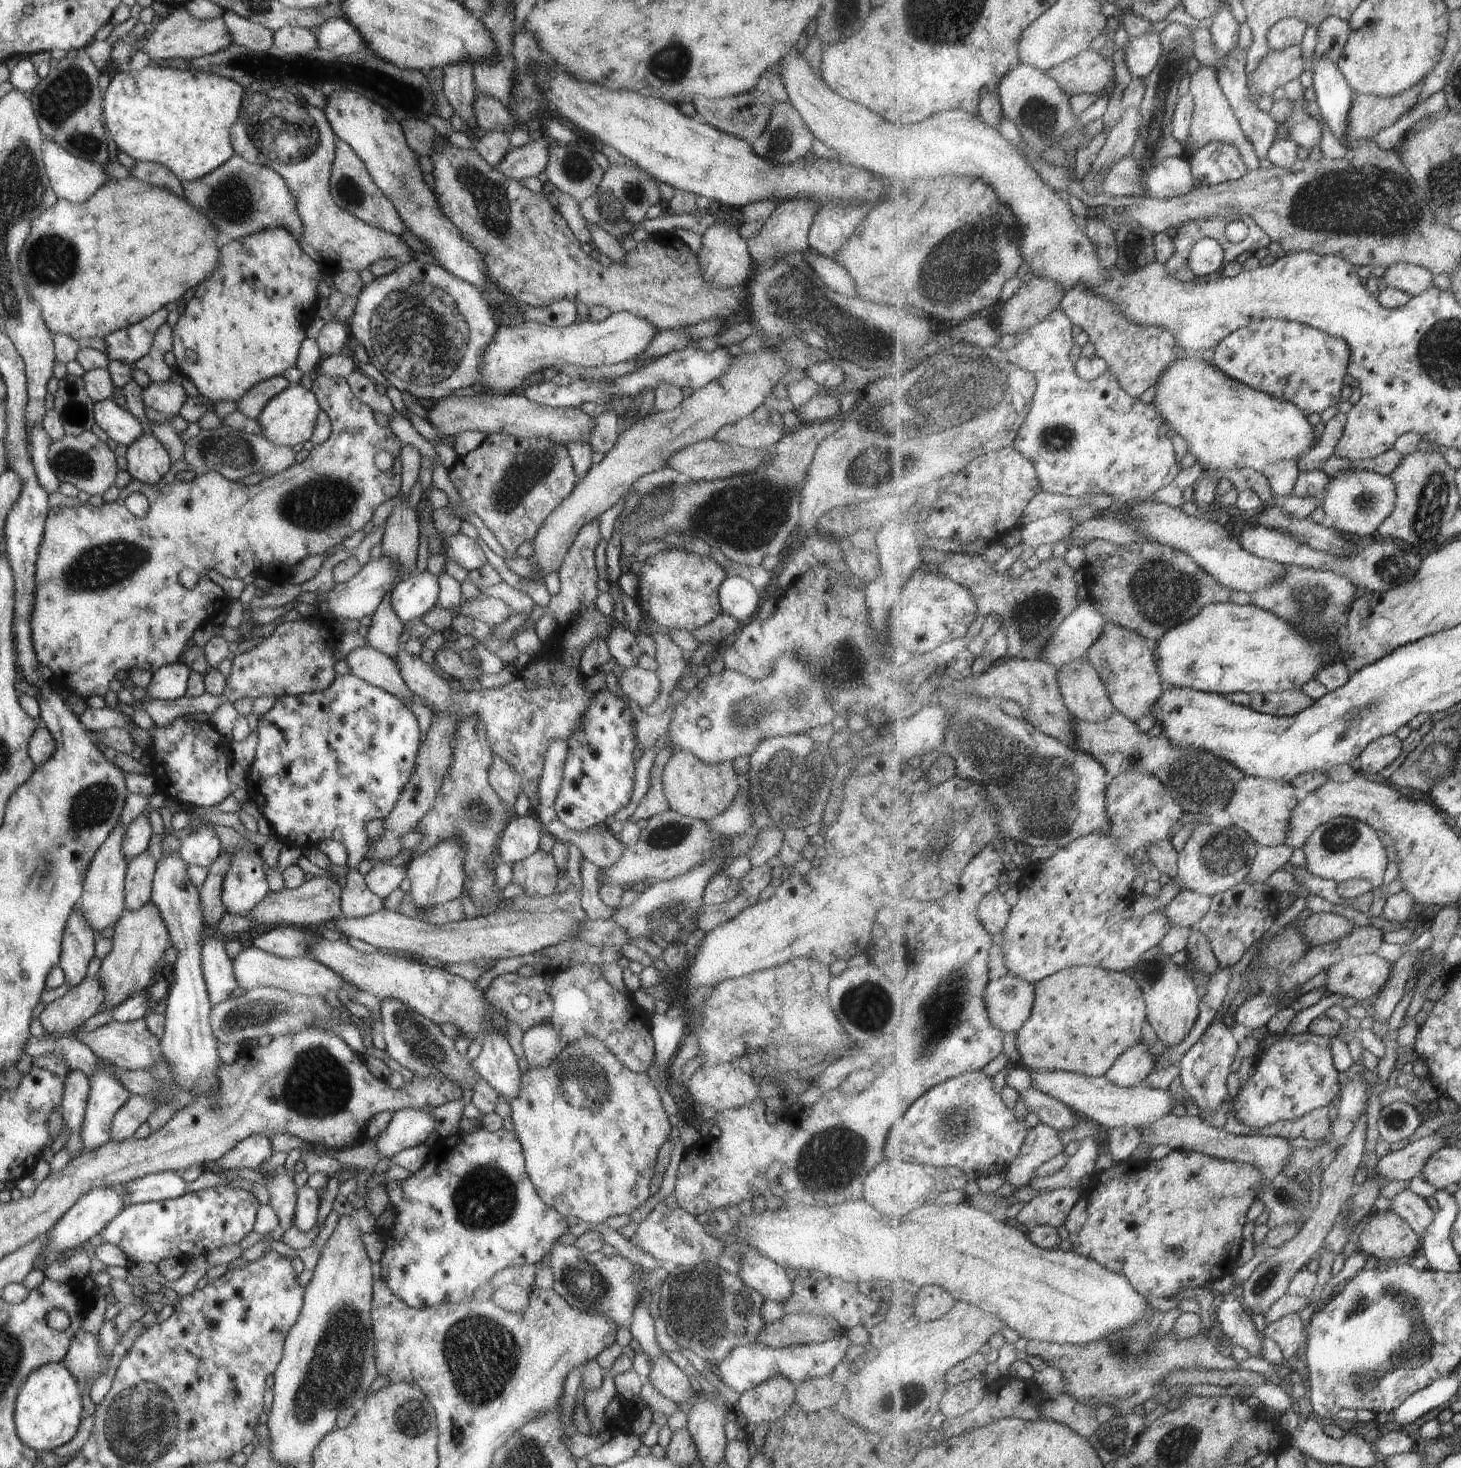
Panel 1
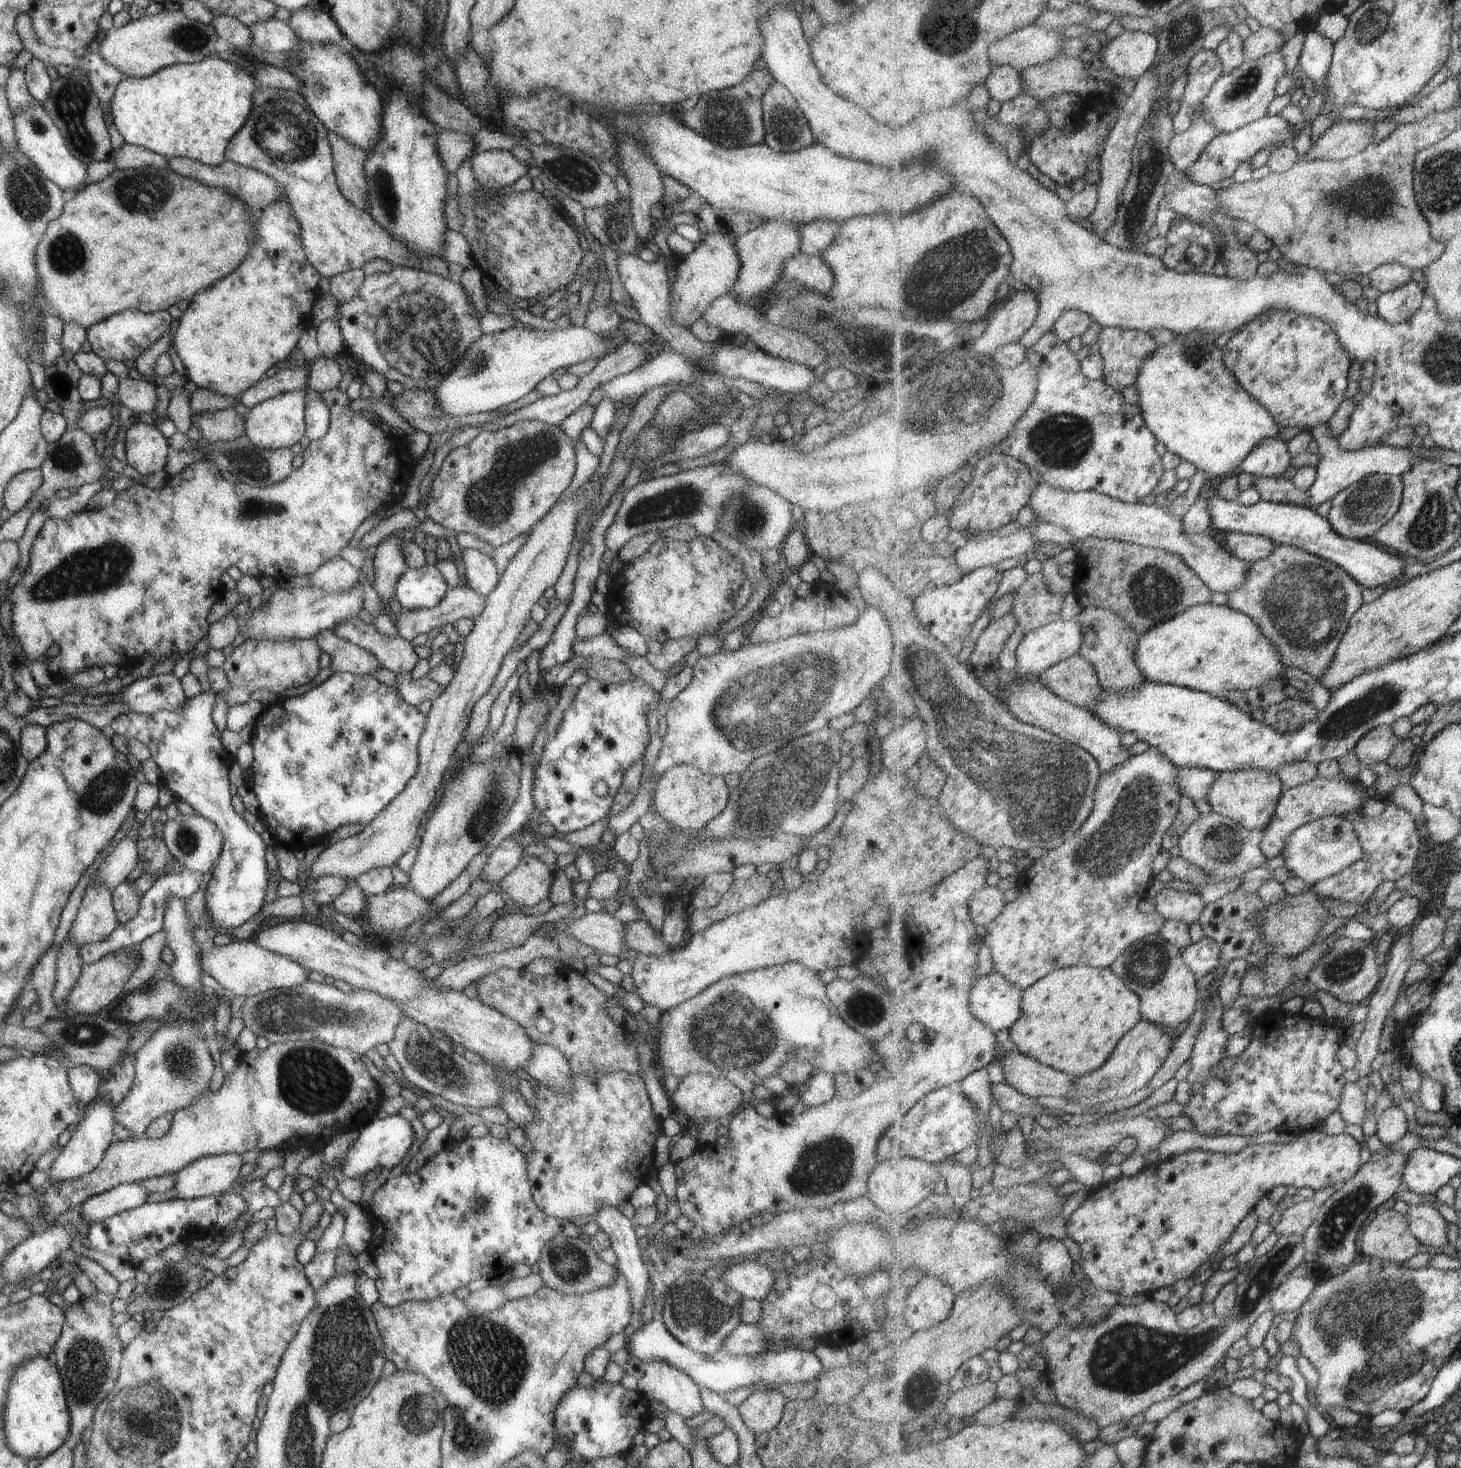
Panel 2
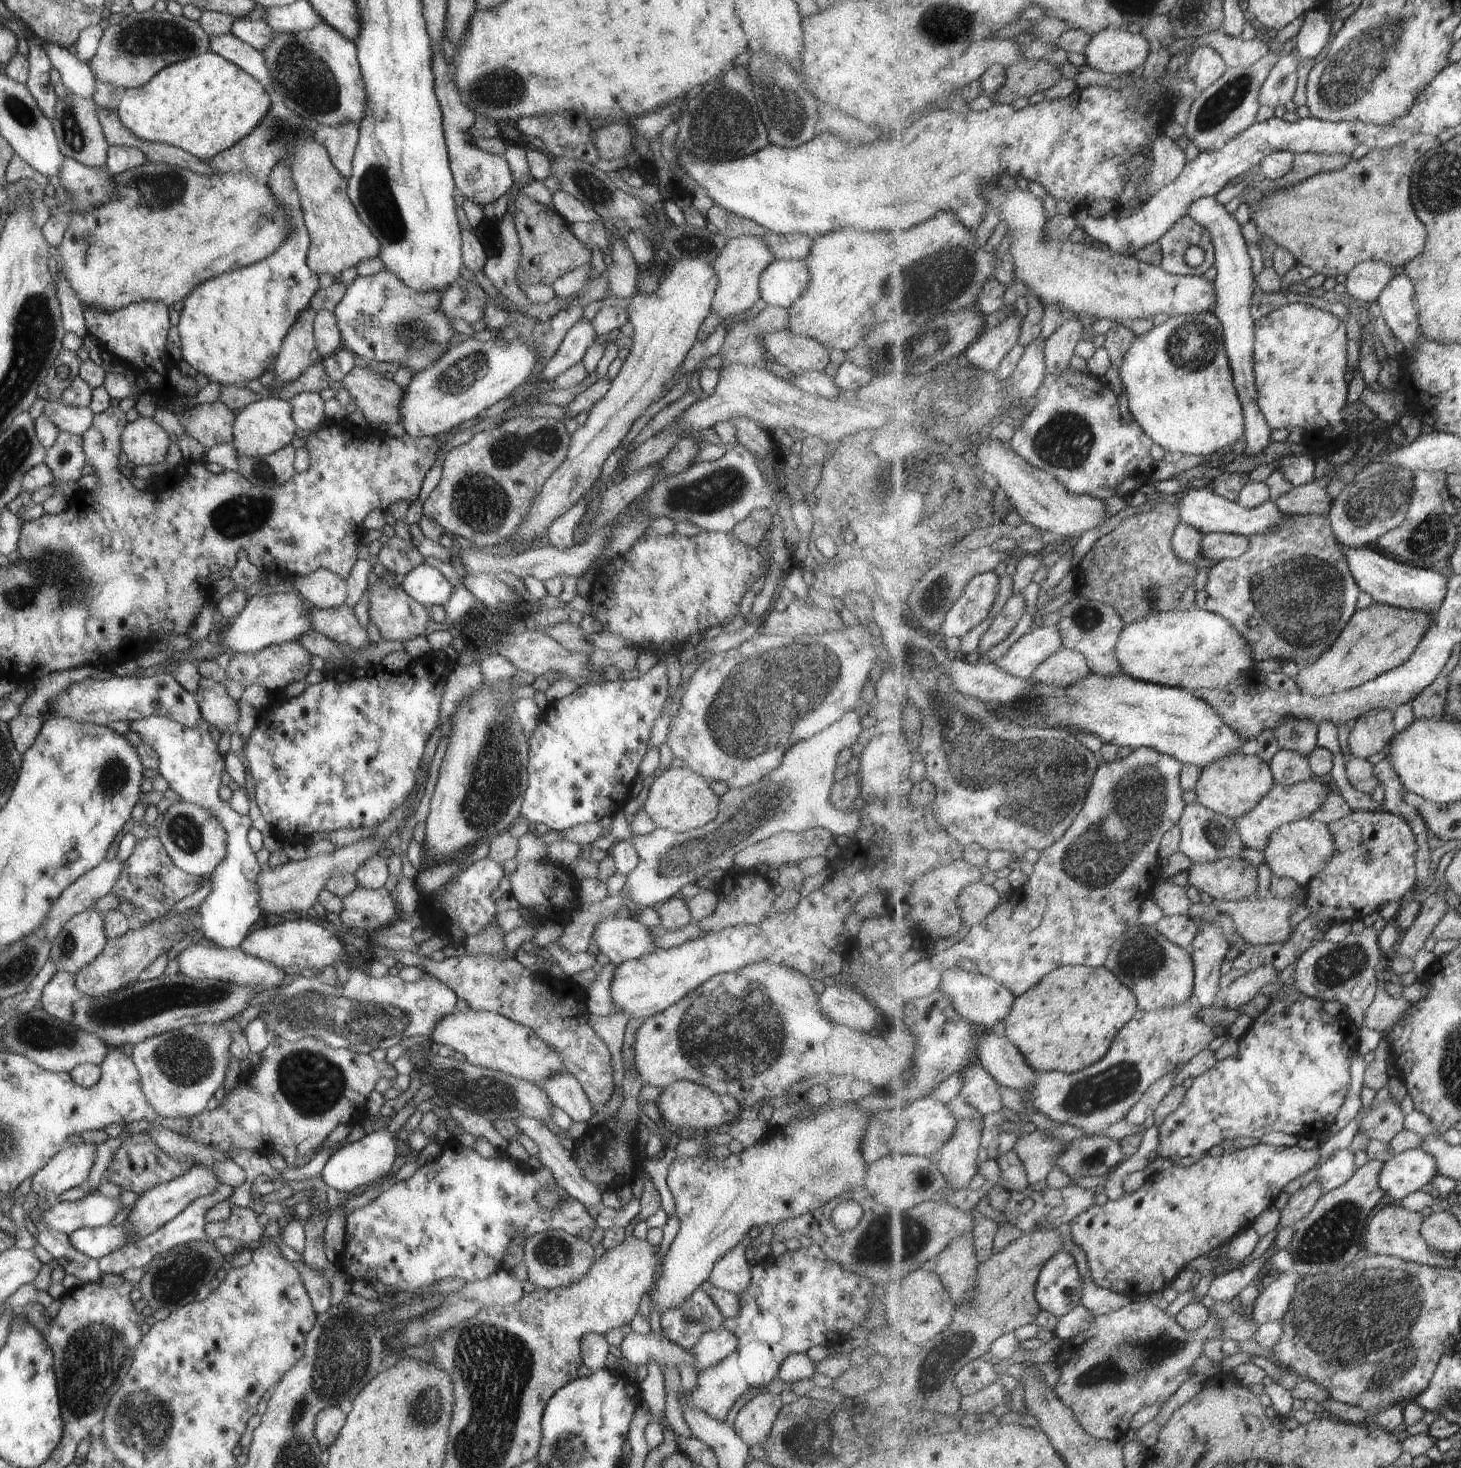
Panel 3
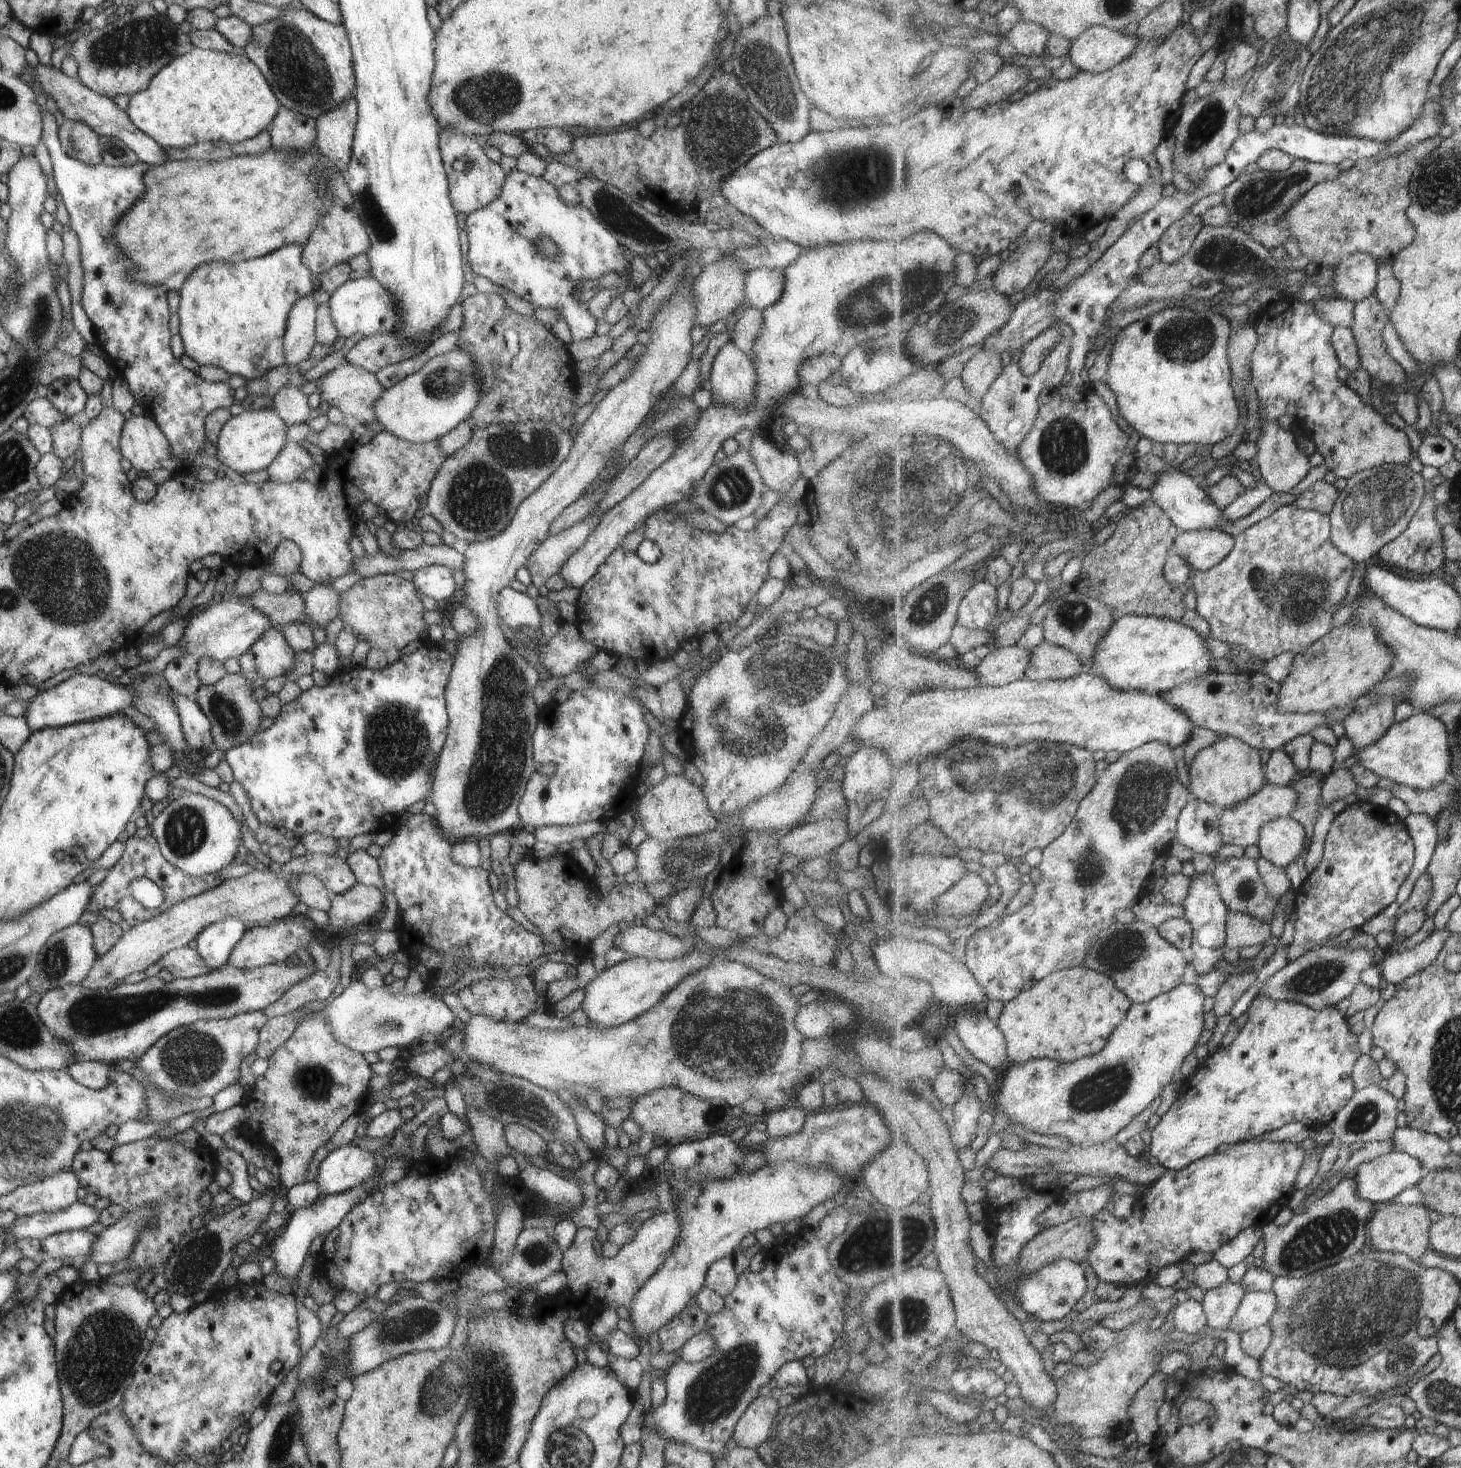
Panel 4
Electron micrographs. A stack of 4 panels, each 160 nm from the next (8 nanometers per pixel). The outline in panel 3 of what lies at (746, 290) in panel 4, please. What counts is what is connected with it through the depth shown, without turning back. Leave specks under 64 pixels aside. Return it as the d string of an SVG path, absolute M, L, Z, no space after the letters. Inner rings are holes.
M775 259L761 272L758 289L766 305L786 309L807 286L808 272L803 261Z

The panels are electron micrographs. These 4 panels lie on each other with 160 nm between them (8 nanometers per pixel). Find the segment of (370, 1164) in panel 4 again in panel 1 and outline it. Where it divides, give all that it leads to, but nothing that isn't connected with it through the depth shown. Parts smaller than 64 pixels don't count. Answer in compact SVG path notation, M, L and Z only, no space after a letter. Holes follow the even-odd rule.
M402 1108L392 1112L387 1125L372 1138L376 1154L392 1157L405 1148L424 1142L434 1131L434 1118L419 1109Z

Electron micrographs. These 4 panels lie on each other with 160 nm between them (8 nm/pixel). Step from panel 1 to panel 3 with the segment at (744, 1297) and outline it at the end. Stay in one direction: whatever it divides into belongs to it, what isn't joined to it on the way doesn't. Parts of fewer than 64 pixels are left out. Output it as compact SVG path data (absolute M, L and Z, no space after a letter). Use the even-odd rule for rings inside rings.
M698 1287L681 1304L662 1313L659 1326L667 1340L688 1349L707 1330L720 1328L723 1320L713 1300Z

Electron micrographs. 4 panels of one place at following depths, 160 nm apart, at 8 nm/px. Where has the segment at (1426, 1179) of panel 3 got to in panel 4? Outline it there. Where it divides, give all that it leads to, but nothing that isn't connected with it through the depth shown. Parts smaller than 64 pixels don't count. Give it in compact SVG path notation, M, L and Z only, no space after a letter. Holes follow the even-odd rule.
M1393 1150L1388 1155L1383 1155L1372 1161L1360 1164L1356 1168L1354 1178L1357 1185L1358 1195L1375 1204L1391 1203L1405 1189L1416 1187L1429 1174L1429 1170L1407 1153L1398 1153Z

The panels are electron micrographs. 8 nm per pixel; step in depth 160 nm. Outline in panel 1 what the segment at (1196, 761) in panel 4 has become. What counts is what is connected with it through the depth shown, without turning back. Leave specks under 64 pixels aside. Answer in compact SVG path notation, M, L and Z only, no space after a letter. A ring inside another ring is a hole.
M1247 775L1236 784L1225 811L1230 815L1232 824L1250 833L1259 846L1276 847L1285 842L1292 812L1301 798L1297 792L1295 785L1288 780Z

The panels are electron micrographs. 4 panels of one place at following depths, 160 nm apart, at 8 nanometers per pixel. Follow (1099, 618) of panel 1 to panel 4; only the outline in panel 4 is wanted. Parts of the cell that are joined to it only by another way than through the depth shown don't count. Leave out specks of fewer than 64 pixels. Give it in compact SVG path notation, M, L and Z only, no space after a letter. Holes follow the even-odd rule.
M1015 645L989 652L976 668L980 684L1002 687L1025 679L1030 663L1030 650Z

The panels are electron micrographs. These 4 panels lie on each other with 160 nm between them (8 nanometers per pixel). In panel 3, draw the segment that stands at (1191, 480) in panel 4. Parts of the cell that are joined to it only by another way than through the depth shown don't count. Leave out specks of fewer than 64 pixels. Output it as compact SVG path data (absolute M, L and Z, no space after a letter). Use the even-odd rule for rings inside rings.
M1207 488L1184 489L1172 497L1180 510L1180 523L1191 525L1199 529L1203 534L1207 533L1233 533L1236 535L1258 535L1268 533L1274 529L1283 519L1285 514L1277 508L1276 503L1267 501L1257 508L1246 509L1239 503L1231 502L1218 493L1211 492Z

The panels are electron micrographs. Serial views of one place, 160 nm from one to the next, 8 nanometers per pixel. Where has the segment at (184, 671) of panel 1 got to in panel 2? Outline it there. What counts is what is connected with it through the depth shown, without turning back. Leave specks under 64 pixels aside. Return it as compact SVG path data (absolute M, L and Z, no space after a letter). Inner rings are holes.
M172 673L139 678L116 693L114 702L127 706L131 713L140 714L153 714L162 709L181 713L187 699L182 684Z

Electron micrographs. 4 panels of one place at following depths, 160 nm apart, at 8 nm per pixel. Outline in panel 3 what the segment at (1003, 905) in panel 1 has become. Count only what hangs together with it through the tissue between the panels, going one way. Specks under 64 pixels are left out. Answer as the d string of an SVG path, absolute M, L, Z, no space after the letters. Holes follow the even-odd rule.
M977 882L967 886L959 898L959 913L969 928L984 922L1001 904L1003 895L993 886Z

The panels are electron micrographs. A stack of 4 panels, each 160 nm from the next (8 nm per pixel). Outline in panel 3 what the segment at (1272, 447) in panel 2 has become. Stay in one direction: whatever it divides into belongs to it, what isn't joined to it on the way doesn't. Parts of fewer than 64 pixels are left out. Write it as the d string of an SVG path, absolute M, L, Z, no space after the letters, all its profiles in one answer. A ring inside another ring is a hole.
M1203 197L1192 204L1188 212L1199 224L1205 225L1212 236L1216 250L1217 275L1213 281L1216 288L1215 313L1222 322L1226 340L1226 353L1232 366L1235 388L1242 401L1246 424L1245 456L1261 454L1271 442L1271 426L1266 421L1258 401L1258 388L1254 373L1254 344L1255 323L1251 318L1251 302L1253 302L1253 270L1251 270L1251 256L1247 252L1246 237L1237 220L1229 214L1223 205L1214 197Z

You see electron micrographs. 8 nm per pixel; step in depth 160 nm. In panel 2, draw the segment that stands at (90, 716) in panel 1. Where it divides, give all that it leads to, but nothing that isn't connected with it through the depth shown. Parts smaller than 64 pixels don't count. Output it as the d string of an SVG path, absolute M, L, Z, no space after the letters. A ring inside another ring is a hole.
M201 692L186 699L181 713L159 710L153 714L123 713L110 723L113 733L141 742L161 771L161 782L175 800L189 805L196 815L212 821L222 833L220 855L204 893L204 907L212 924L221 929L237 928L264 905L267 868L263 840L235 813L230 799L228 769L234 762L221 745L220 733L211 720L214 693Z

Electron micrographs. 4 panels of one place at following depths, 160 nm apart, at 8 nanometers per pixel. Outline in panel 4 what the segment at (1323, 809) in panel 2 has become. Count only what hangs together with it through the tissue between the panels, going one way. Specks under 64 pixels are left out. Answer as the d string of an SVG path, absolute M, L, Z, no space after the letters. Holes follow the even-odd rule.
M1267 782L1265 786L1246 801L1234 804L1221 811L1220 831L1224 844L1235 844L1243 849L1247 846L1257 846L1260 839L1260 830L1270 820L1289 816L1298 801L1298 794L1295 794L1291 785L1276 785Z

